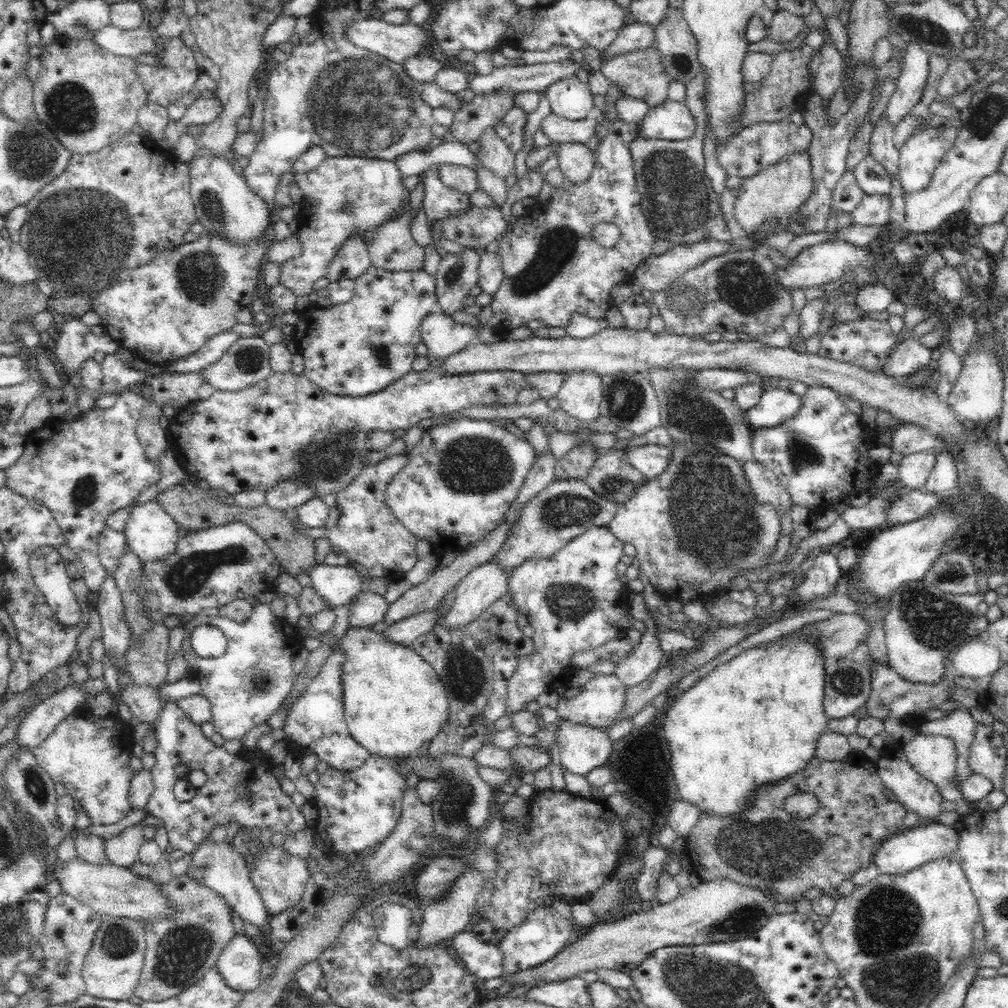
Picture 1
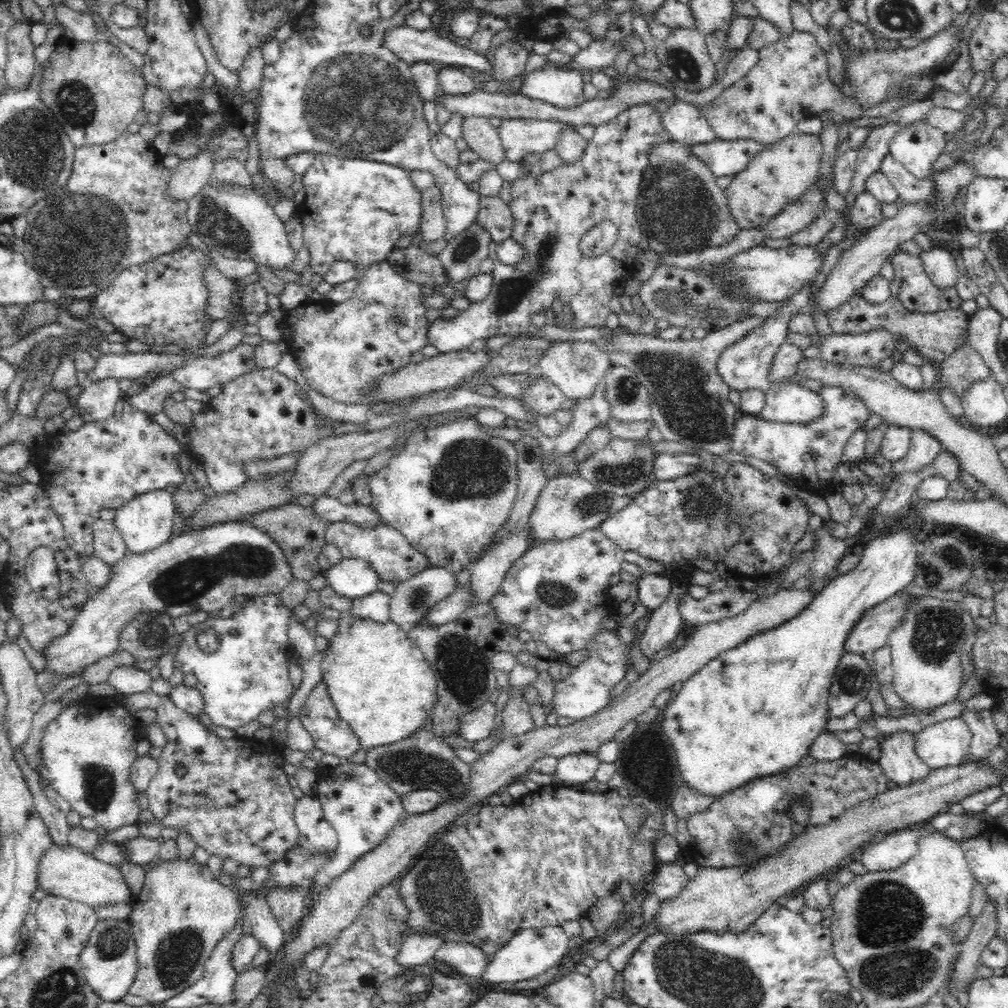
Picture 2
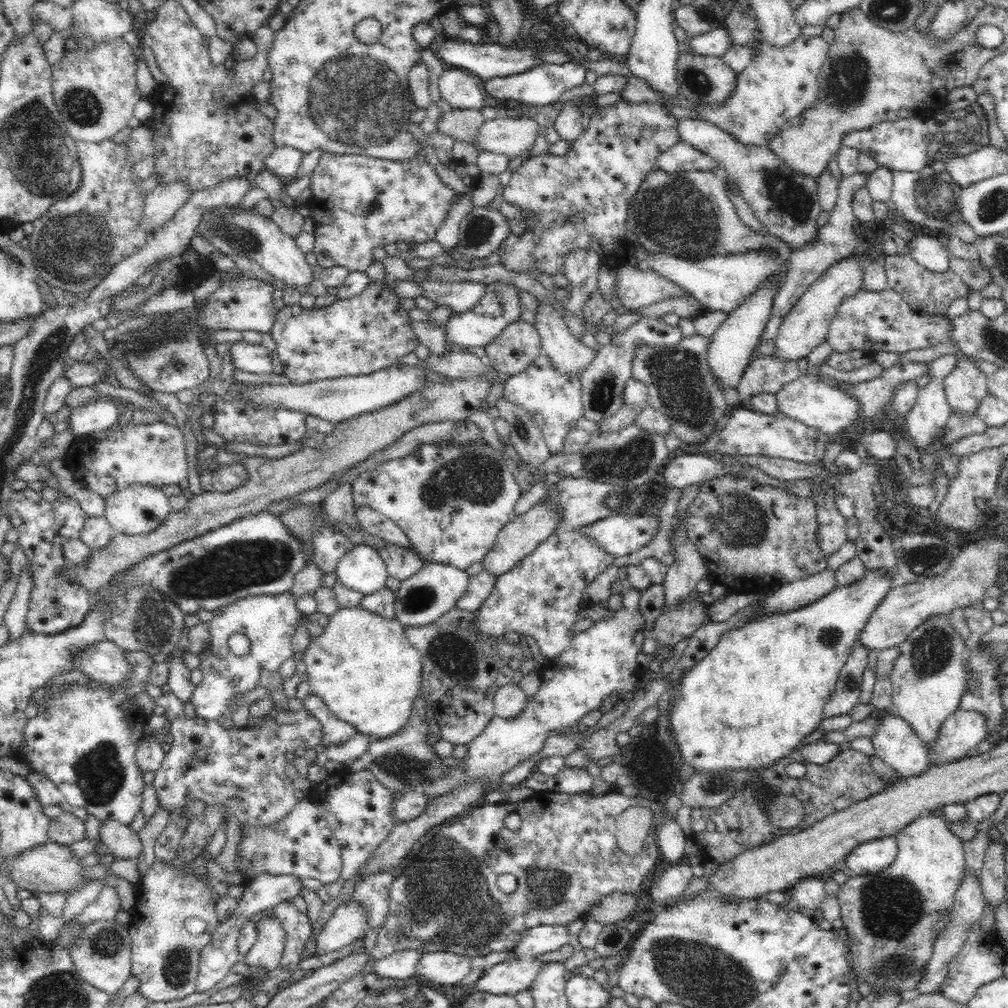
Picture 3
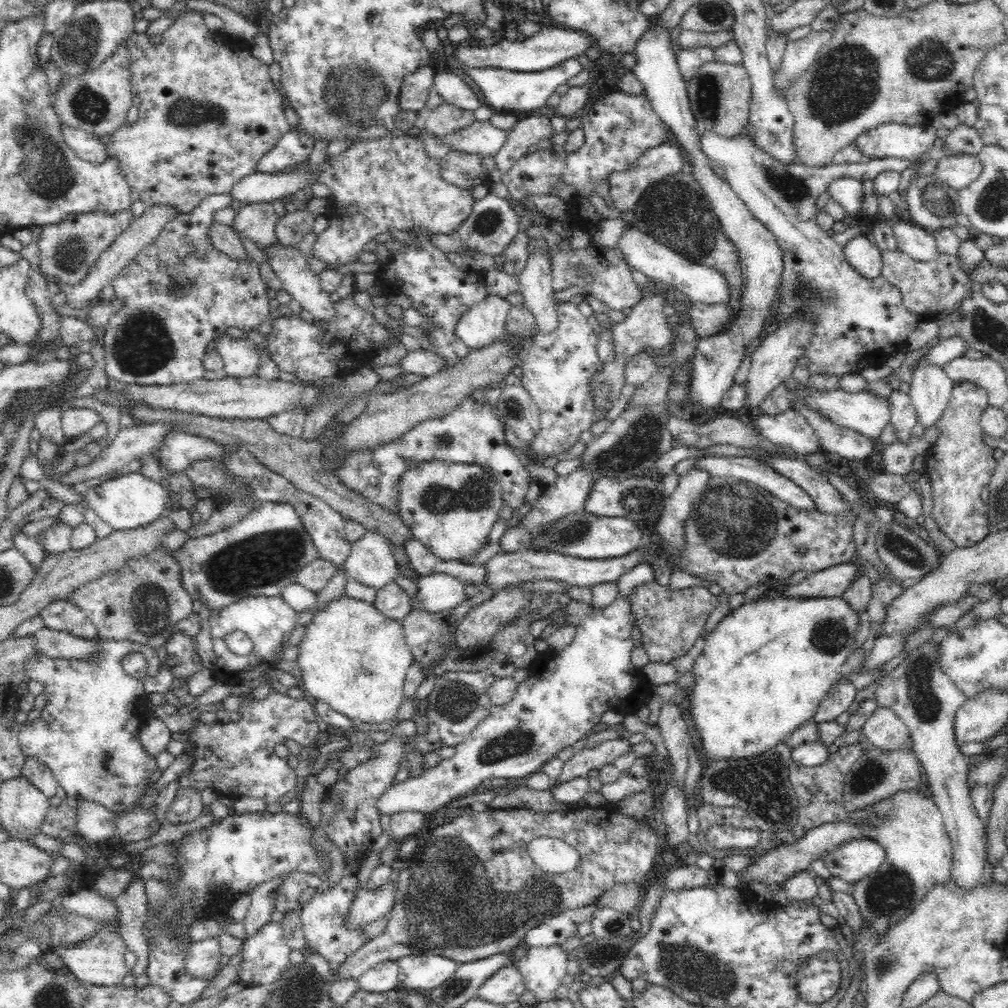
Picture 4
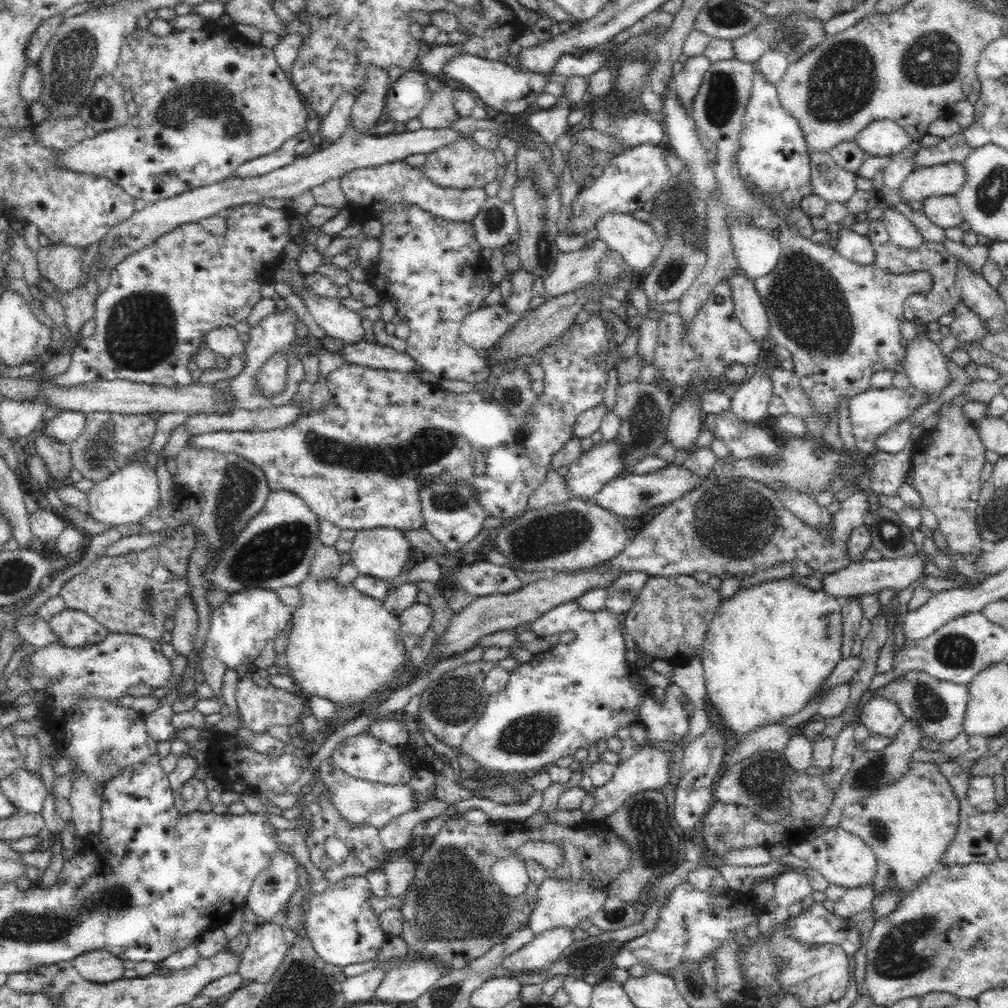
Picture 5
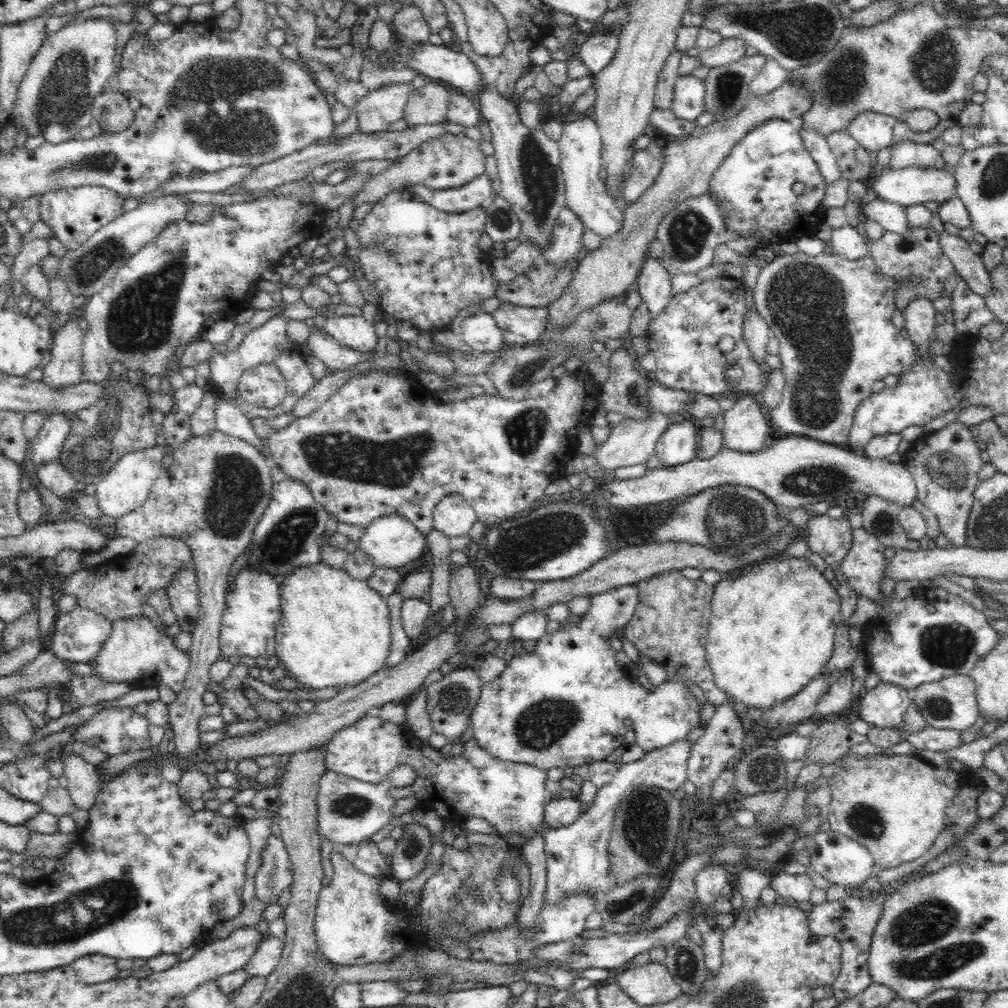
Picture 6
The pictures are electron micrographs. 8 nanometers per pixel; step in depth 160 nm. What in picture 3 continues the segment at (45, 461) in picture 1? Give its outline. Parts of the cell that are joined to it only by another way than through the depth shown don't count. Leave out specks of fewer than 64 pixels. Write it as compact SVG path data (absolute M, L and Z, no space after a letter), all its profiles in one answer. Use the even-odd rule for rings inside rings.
M132 421L118 425L105 440L98 440L93 435L77 438L70 451L64 455L64 462L73 471L76 483L82 490L96 492L104 499L120 492L122 488L134 486L152 486L162 488L168 484L185 484L187 480L187 457L185 438L182 429L164 424L164 421L154 424L134 425ZM61 494L53 504L53 514L59 533L65 539L80 539L88 515L76 499Z

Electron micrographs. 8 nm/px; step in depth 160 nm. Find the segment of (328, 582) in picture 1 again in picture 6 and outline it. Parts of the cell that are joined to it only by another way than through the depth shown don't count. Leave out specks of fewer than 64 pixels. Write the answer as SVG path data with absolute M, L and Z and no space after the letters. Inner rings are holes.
M384 516L384 518L376 519L365 526L362 536L356 543L358 543L358 549L364 551L364 555L373 561L376 569L394 568L397 570L422 555L426 540L425 534L418 531L402 516Z

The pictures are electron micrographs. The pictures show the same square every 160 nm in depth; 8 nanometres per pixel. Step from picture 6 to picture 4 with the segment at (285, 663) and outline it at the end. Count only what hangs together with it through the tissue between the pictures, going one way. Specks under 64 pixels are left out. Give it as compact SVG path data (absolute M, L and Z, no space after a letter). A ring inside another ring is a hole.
M344 595L339 599L334 599L332 602L329 602L328 605L324 605L321 609L318 609L313 614L312 622L306 626L306 634L298 647L297 662L298 666L302 669L302 679L299 679L299 686L309 699L324 701L329 708L336 710L340 715L346 716L354 723L388 723L397 718L399 709L401 708L400 706L402 706L406 700L403 693L404 681L408 669L412 666L414 661L412 651L406 642L404 629L400 622L386 618L376 609L373 603L367 603Z

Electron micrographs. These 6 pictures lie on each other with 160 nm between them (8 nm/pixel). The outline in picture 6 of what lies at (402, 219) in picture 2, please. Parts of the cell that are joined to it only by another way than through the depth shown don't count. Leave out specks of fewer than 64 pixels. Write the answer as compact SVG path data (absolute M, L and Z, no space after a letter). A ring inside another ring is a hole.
M484 173L462 186L451 189L433 190L423 184L406 184L398 190L400 192L414 191L426 204L432 205L442 212L460 214L485 206L495 195L492 182L487 173Z

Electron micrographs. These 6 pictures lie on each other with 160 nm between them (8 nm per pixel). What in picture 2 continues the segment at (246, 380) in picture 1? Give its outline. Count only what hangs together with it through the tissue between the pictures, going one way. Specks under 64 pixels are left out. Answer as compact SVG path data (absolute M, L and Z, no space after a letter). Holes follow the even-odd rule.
M240 342L216 356L200 355L186 361L172 376L186 388L203 391L212 386L224 386L243 374L255 371L254 347Z

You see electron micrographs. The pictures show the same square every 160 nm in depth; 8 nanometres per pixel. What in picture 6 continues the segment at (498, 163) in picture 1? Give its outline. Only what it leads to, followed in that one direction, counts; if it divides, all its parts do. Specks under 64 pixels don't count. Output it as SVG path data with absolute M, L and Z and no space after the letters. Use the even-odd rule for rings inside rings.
M435 83L416 89L404 110L404 119L409 125L433 125L446 121L451 93Z

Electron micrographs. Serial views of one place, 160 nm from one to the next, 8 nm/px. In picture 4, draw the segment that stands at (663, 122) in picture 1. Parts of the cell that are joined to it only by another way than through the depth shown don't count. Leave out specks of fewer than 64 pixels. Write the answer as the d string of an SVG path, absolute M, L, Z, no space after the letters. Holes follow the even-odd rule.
M704 130L704 132L698 132L698 143L700 143L702 154L708 157L710 166L719 165L724 169L724 177L736 196L744 201L744 205L748 207L754 218L768 228L782 249L783 279L773 309L779 322L788 318L790 314L796 314L798 310L803 312L813 310L817 314L817 321L813 328L815 333L805 350L803 362L810 374L820 372L820 374L834 374L840 377L844 374L860 373L866 366L882 363L888 355L905 350L909 335L923 320L908 312L901 292L884 277L868 279L858 274L846 260L843 246L836 244L833 238L820 228L816 221L816 214L820 211L818 197L827 190L833 180L846 177L873 180L874 176L880 174L882 170L894 170L900 173L910 164L914 164L914 161L888 157L887 159L865 159L862 163L836 164L833 162L828 166L809 167L798 162L780 162L769 152L757 146L750 137L741 134L720 136L713 130Z

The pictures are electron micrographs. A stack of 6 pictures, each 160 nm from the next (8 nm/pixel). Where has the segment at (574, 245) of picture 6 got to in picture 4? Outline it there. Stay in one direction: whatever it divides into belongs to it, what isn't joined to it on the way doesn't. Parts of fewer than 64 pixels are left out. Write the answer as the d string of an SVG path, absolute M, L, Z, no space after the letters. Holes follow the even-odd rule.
M664 143L648 149L626 171L613 172L609 179L609 190L618 210L632 211L642 192L650 184L676 174L682 170L686 156L677 143Z

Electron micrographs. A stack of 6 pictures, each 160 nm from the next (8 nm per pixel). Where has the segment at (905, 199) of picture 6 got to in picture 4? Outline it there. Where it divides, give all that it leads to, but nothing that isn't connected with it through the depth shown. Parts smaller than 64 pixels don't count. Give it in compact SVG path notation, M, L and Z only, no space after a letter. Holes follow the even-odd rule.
M951 154L944 156L933 173L954 190L962 190L974 182L982 172L983 164L977 154Z

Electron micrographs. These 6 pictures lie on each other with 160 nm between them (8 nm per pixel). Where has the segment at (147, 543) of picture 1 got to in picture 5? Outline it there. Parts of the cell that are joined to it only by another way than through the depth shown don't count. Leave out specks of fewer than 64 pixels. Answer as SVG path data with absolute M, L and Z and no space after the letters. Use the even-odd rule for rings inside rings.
M146 462L128 464L116 470L109 478L94 483L87 494L89 514L96 521L115 527L140 523L159 506L159 478Z

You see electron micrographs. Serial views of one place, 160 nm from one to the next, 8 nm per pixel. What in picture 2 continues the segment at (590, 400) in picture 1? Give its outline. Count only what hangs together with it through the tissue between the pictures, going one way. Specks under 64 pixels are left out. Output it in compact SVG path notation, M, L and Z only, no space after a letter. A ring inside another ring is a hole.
M595 341L549 342L548 347L545 355L537 360L542 368L541 374L550 379L564 393L566 399L576 403L583 402L594 394L597 384L612 366L609 354L602 351Z

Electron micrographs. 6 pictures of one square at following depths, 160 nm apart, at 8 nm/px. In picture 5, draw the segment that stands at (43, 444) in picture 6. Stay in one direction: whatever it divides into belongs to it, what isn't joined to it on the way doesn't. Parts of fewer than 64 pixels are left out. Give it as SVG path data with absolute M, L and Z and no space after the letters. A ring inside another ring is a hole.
M64 410L43 425L43 429L50 437L62 442L62 445L71 445L84 432L85 416L86 414L79 410Z

